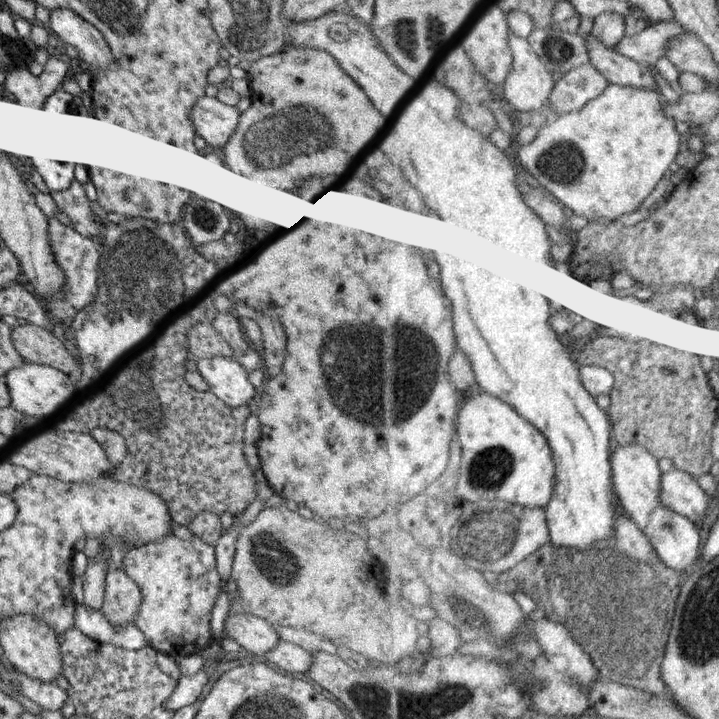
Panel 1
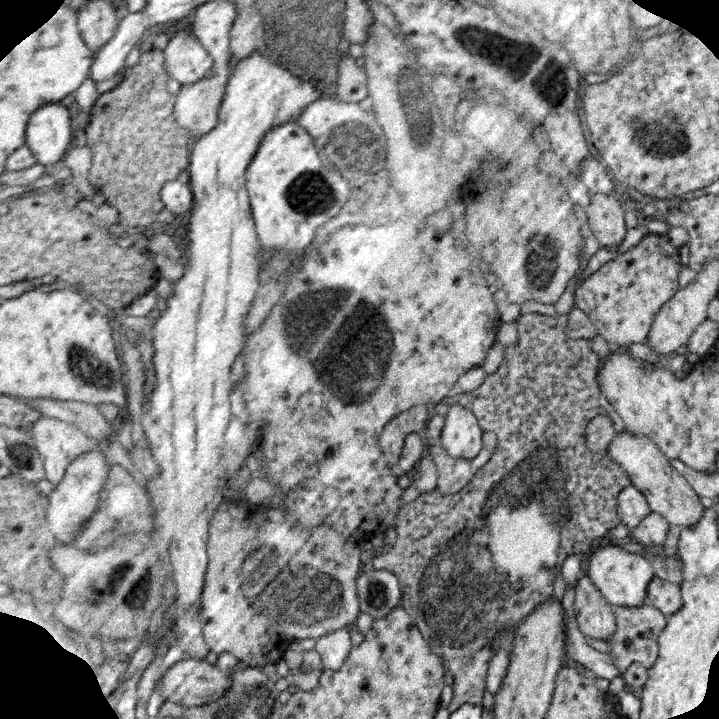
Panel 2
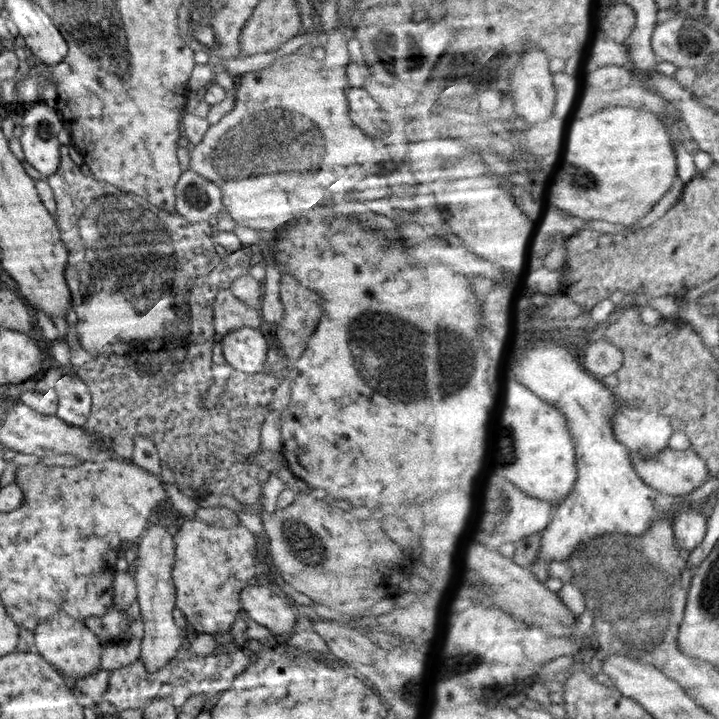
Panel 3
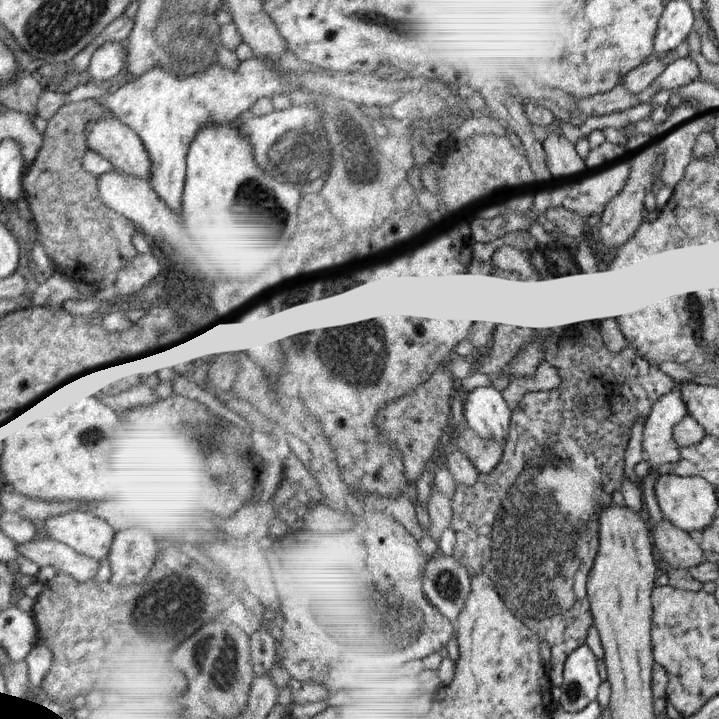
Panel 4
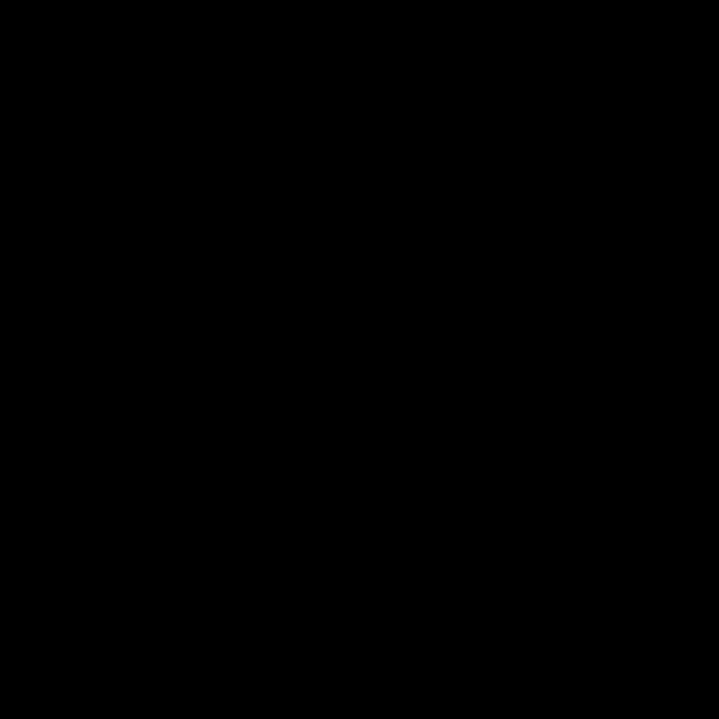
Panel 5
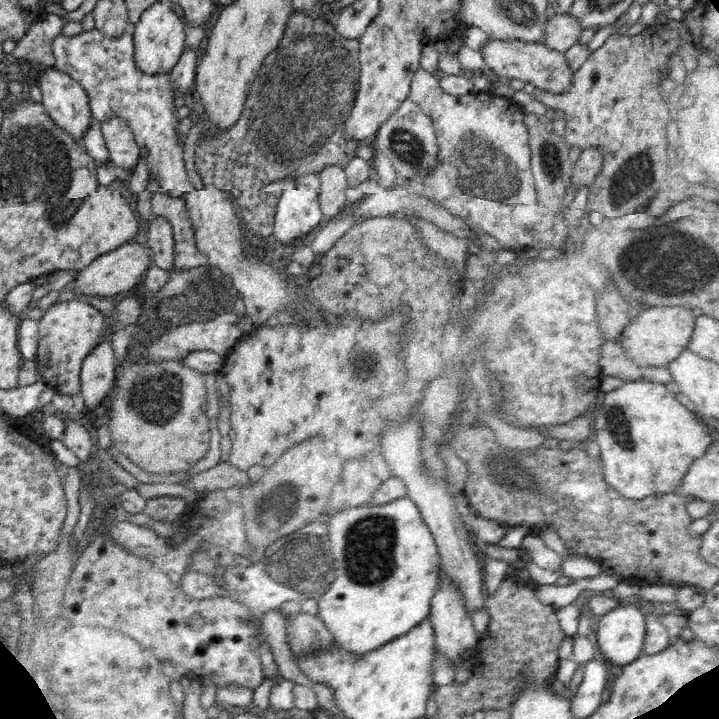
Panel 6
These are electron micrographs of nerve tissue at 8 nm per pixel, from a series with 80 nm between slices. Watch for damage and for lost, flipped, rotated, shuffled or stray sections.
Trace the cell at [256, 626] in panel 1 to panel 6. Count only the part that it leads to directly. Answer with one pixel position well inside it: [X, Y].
[97, 377]

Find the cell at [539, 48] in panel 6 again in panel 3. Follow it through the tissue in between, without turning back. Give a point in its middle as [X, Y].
[276, 19]

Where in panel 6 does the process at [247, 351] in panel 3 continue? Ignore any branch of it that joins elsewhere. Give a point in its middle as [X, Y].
[297, 212]

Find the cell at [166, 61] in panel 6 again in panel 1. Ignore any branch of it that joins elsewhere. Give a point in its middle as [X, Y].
[37, 391]

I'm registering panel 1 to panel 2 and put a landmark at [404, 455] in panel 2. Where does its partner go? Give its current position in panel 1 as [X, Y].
[250, 322]

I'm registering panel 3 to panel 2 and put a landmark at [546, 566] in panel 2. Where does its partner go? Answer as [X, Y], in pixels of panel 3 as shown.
[79, 324]

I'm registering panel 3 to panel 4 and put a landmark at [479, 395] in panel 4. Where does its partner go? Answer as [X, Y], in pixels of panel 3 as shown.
[249, 356]

